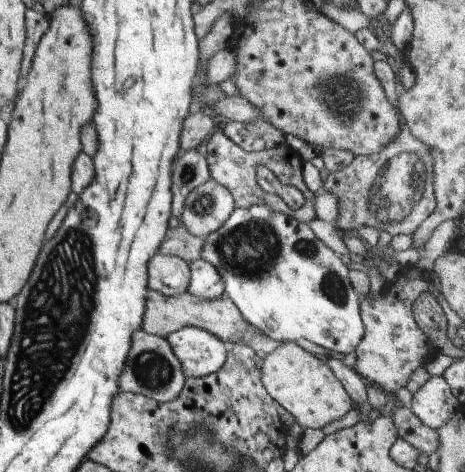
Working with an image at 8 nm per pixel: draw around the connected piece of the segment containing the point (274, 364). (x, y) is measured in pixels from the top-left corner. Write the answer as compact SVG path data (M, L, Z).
M294 343L280 345L264 356L261 363L261 380L267 394L282 406L302 429L323 428L325 424L339 420L355 407L342 382L331 372L323 359L301 349Z

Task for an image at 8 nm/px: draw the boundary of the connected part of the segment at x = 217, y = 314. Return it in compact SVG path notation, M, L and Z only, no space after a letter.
M148 290L141 330L166 338L168 334L183 327L197 327L206 330L228 345L241 344L242 339L248 333L257 330L240 315L239 309L227 296L204 299L185 292L179 296L166 297L158 292Z

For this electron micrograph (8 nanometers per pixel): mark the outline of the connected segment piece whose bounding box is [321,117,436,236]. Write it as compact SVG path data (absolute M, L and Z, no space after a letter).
M399 117L398 133L379 151L369 156L357 155L341 170L330 172L322 183L321 190L329 191L338 200L338 225L343 233L355 233L359 226L372 226L391 236L409 235L433 214L436 200L432 189L433 159L431 150L420 146L419 142L410 134L410 130L403 118Z

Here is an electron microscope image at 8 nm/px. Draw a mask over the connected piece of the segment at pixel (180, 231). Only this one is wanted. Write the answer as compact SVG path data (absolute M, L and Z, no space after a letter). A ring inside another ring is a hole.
M183 225L178 228L168 228L165 238L159 245L158 252L170 257L182 258L191 263L200 258L204 238L193 236Z

